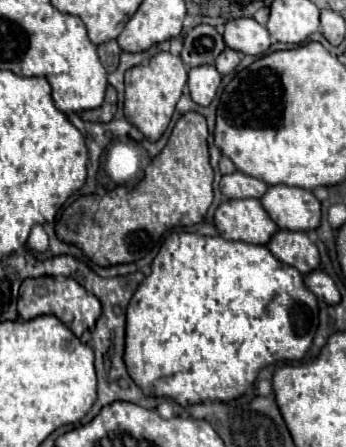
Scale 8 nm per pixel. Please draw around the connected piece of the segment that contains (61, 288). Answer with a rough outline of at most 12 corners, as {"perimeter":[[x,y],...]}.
{"perimeter":[[65,277],[25,279],[19,315],[59,317],[77,337],[101,315],[99,299]]}

